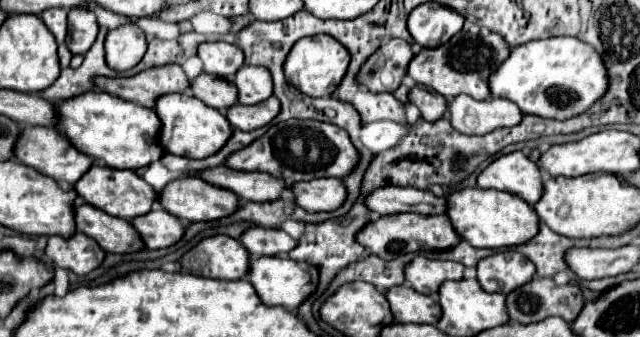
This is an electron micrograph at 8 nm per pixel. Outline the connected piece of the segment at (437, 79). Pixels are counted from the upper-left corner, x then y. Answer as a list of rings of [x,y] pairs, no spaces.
[[[459,32],[445,46],[431,48],[431,50],[425,48],[419,54],[415,54],[413,60],[409,62],[407,74],[417,84],[439,92],[445,98],[467,94],[475,100],[487,100],[491,96],[487,86],[489,74],[493,72],[497,64],[501,64],[501,60],[505,60],[505,56],[509,56],[509,52],[511,50],[505,44],[505,40],[501,40],[501,36],[493,32],[481,32],[477,38],[469,38],[467,34]]]

